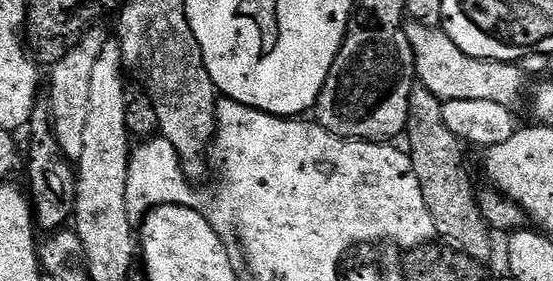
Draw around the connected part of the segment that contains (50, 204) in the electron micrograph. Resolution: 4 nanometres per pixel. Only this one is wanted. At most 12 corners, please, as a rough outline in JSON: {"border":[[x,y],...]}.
{"border":[[37,104],[26,133],[34,221],[60,231],[76,212],[77,170]]}

